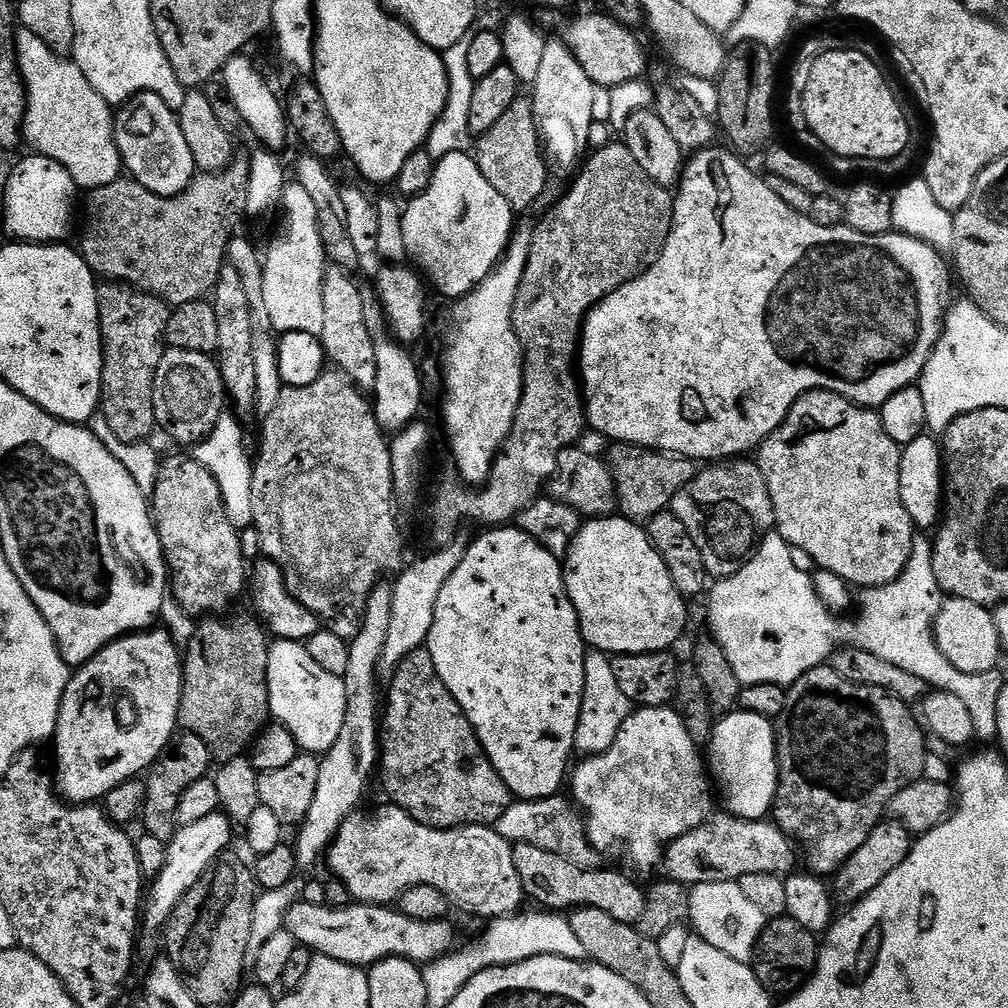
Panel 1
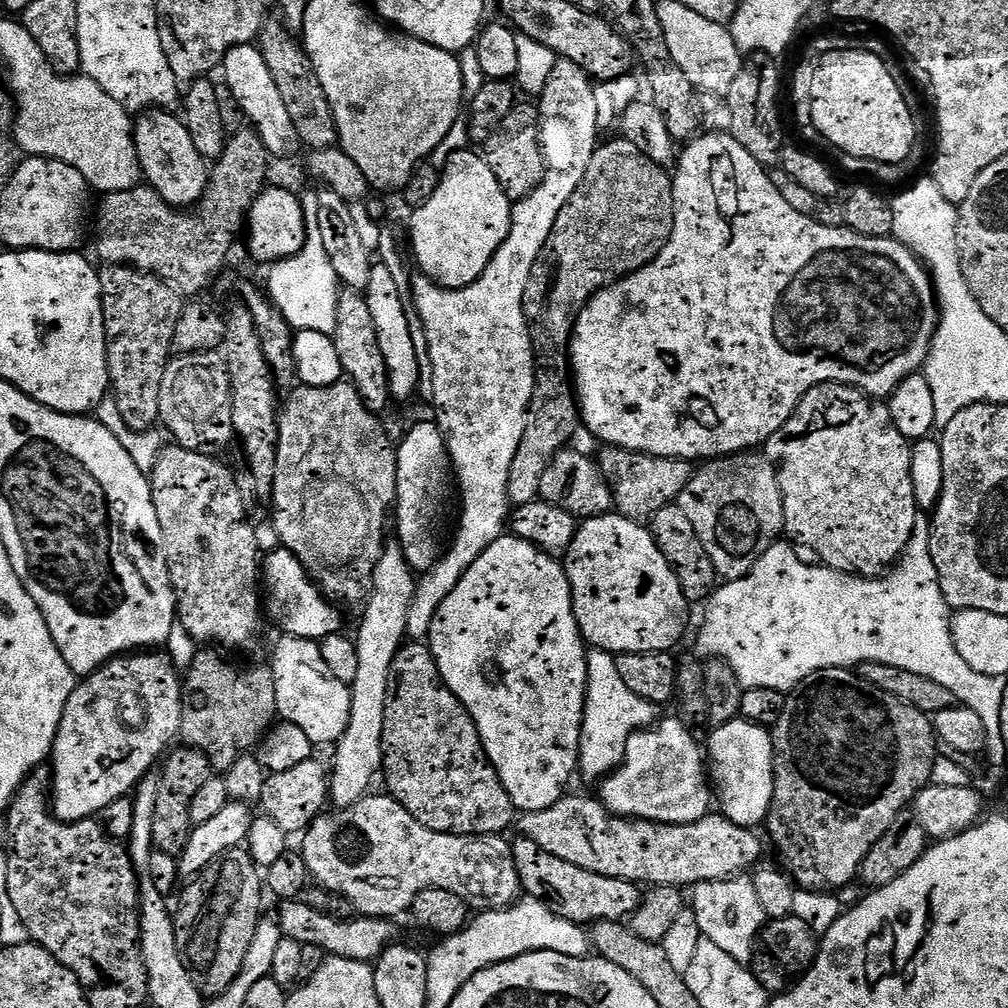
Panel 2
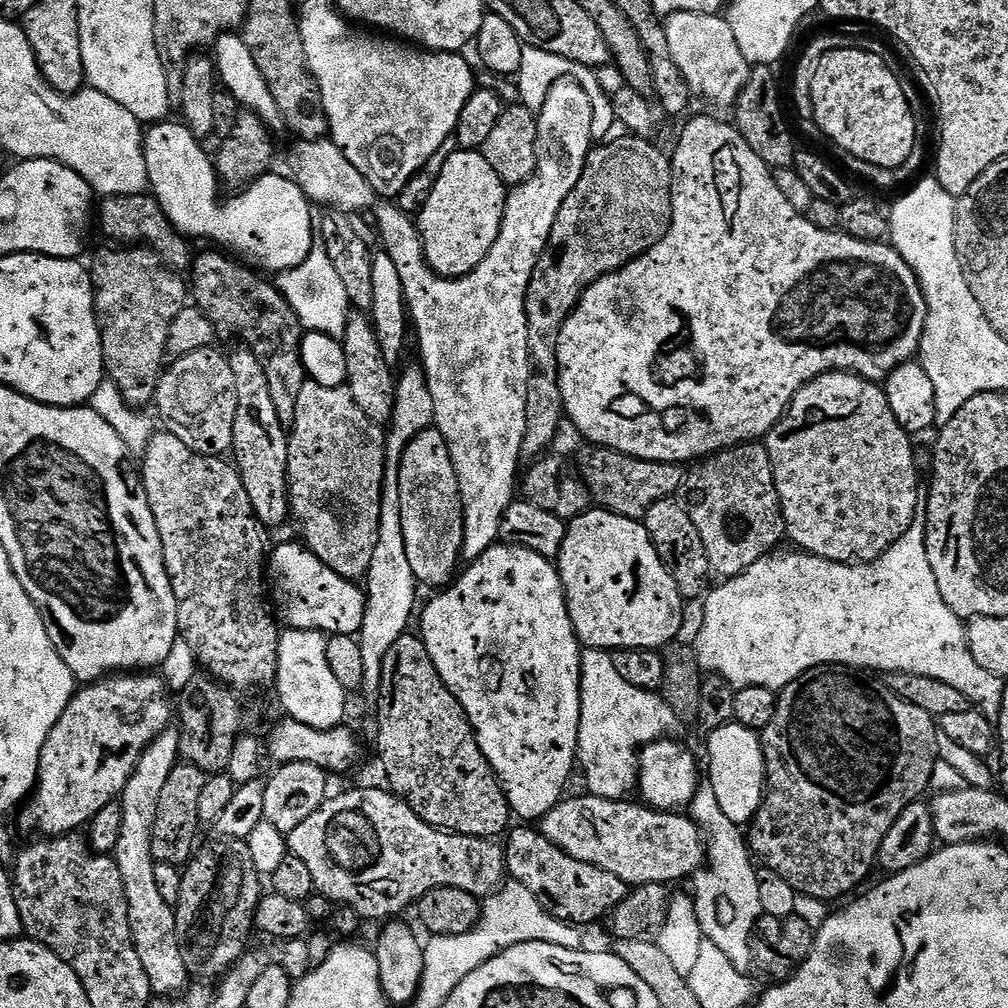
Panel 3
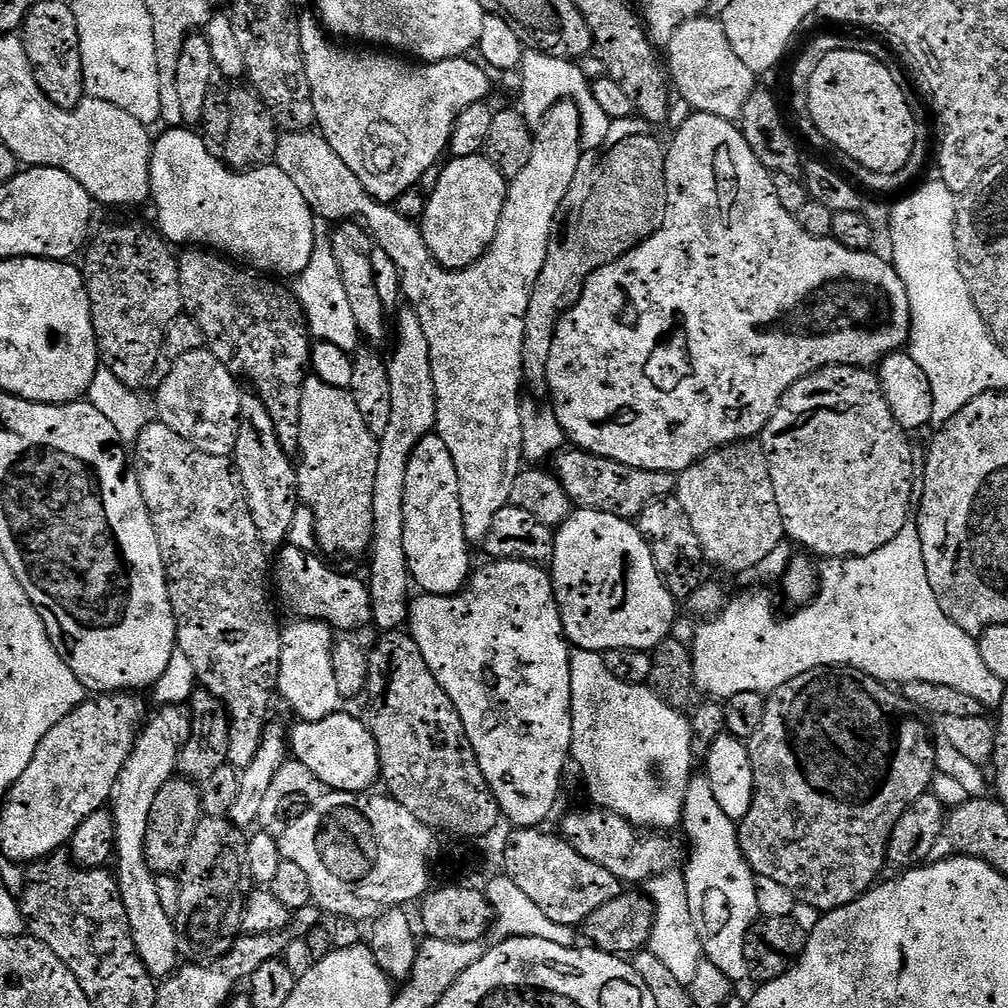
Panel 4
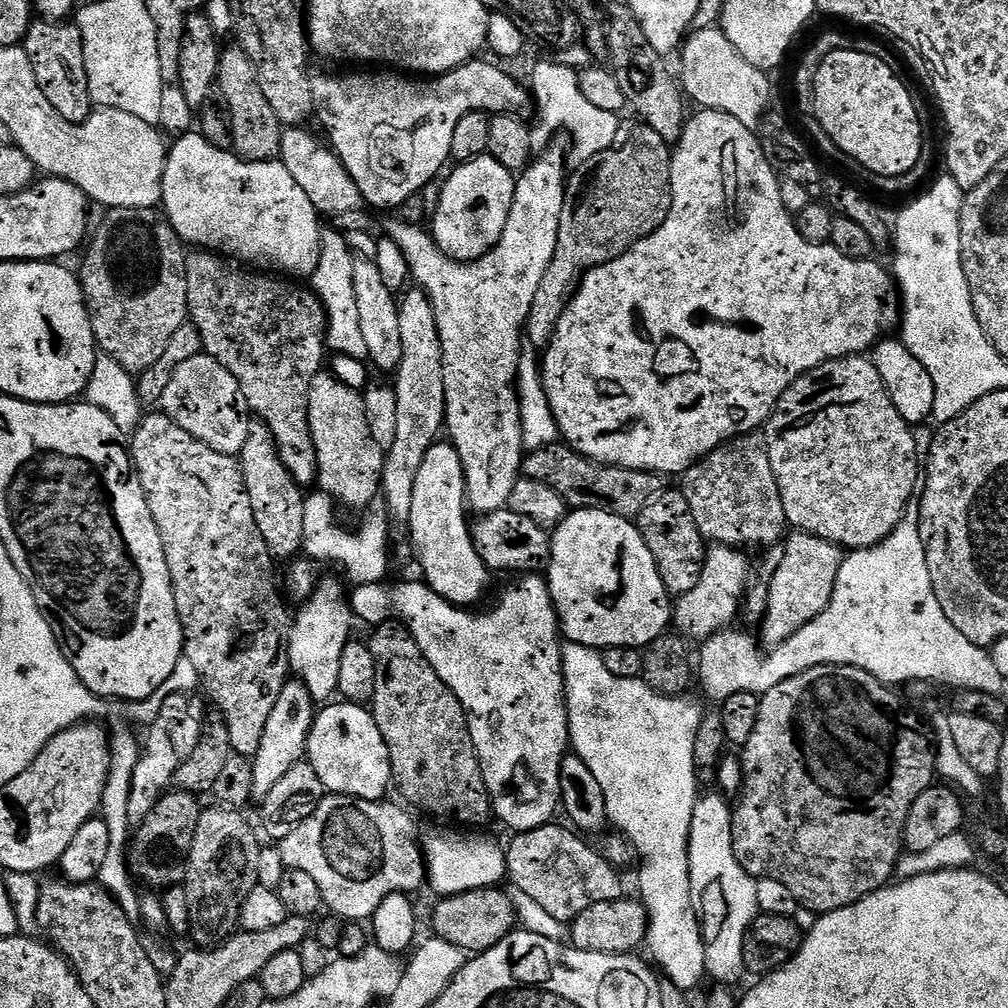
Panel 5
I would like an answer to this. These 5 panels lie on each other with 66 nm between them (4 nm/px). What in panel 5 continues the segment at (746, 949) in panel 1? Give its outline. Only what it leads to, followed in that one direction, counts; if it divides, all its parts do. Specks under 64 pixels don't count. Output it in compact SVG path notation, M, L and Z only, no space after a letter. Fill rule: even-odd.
M701 795L692 814L688 839L690 904L700 919L704 936L704 971L720 986L736 986L746 976L744 943L748 930L760 912L757 881L738 862L732 841L733 809L725 797ZM724 799L724 800L723 800Z

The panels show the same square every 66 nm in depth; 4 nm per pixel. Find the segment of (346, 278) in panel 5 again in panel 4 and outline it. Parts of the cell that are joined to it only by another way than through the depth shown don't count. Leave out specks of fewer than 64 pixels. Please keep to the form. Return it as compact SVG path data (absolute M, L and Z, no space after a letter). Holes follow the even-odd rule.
M317 239L313 260L303 273L295 277L294 291L296 299L304 308L304 314L309 322L309 331L313 337L319 341L330 342L352 354L359 349L362 333L357 326L354 310L350 305L348 288L343 284L343 275L340 273L340 266L333 252L333 245L332 240ZM319 268L321 268L321 272L315 276L315 272Z

